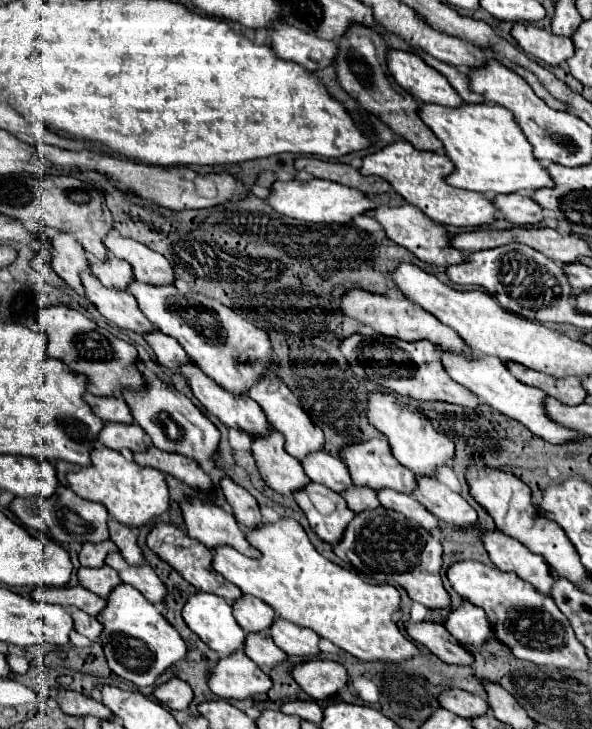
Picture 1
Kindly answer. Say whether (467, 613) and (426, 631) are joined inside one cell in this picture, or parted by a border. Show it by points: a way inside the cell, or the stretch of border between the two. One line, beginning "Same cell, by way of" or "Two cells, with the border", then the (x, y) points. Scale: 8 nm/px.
Two cells, with the border (441, 621), (446, 630), (462, 646), (467, 647)

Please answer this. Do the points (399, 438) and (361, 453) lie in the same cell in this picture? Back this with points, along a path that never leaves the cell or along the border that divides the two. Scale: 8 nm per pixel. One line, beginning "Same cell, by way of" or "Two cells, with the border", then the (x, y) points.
Two cells, with the border (385, 438), (390, 443), (394, 458), (417, 477)

